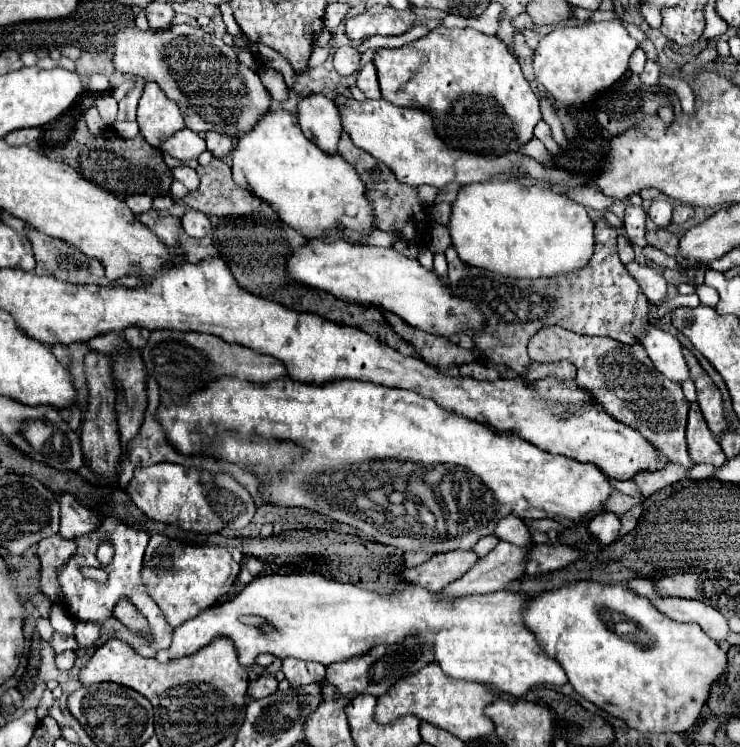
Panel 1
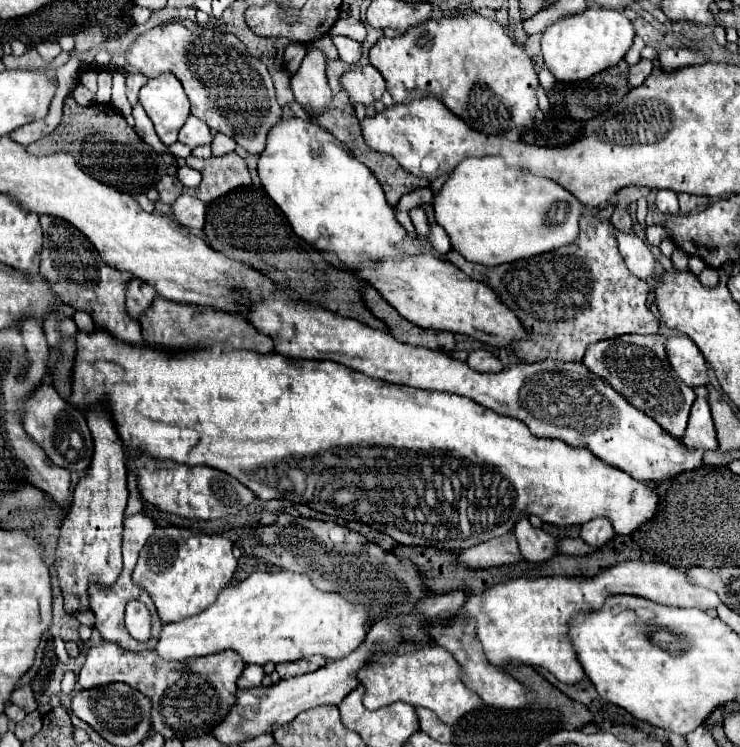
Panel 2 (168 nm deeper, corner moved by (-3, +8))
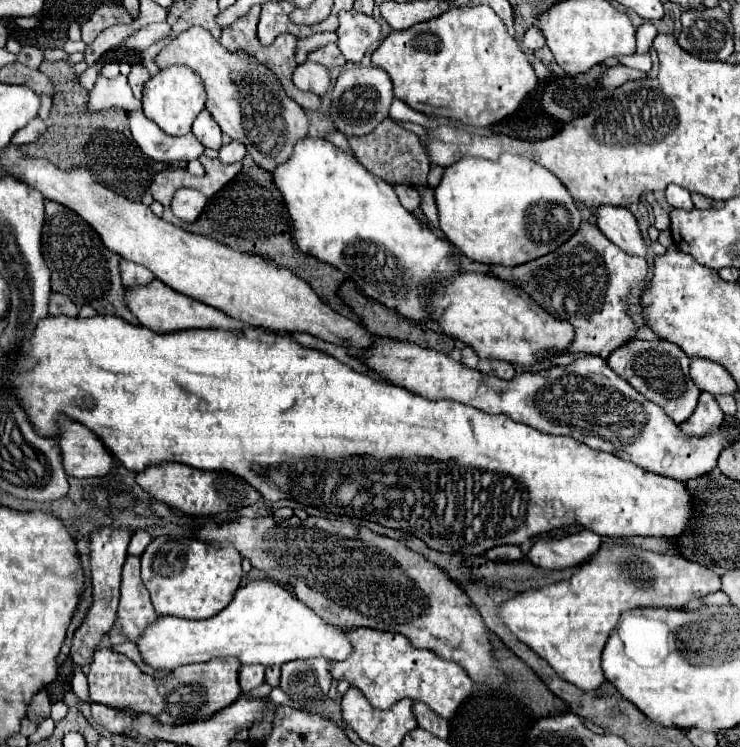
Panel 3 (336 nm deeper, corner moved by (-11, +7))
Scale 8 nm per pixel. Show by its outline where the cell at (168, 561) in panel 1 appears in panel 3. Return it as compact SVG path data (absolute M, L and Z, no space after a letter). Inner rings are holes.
M159 536L151 540L141 556L141 580L159 616L211 618L233 600L241 576L241 556L235 548L213 548L211 544L185 536Z

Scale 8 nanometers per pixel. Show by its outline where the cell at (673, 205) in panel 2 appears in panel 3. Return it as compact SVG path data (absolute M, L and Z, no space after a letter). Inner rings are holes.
M669 184L665 188L665 196L667 196L667 202L673 206L673 208L683 208L683 210L691 210L693 208L693 202L691 202L691 196L685 188L677 186L677 184Z

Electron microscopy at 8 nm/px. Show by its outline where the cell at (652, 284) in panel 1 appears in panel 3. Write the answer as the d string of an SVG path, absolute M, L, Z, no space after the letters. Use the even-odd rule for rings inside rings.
M597 206L595 218L597 218L601 232L613 244L617 244L621 250L625 250L633 256L645 258L645 254L647 254L645 240L639 232L635 216L627 208L623 208L623 206Z

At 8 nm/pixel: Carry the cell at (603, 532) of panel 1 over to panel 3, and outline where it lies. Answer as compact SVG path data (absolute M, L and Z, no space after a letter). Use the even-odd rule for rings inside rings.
M581 530L579 534L561 540L539 540L529 550L527 558L531 564L543 570L565 570L585 562L601 546L601 536L591 530Z

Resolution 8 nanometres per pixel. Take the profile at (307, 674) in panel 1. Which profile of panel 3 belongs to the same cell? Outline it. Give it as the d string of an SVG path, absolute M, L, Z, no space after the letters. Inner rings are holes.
M327 658L293 660L281 666L281 690L305 706L305 712L319 714L335 724L341 724L341 710L333 698L329 698L331 674Z

